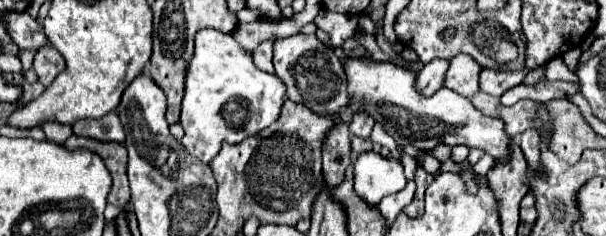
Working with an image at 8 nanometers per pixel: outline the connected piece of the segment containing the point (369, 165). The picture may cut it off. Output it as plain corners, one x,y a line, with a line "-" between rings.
366,152
354,162
354,192
370,206
378,206
384,196
400,192
404,186
404,170
396,158

